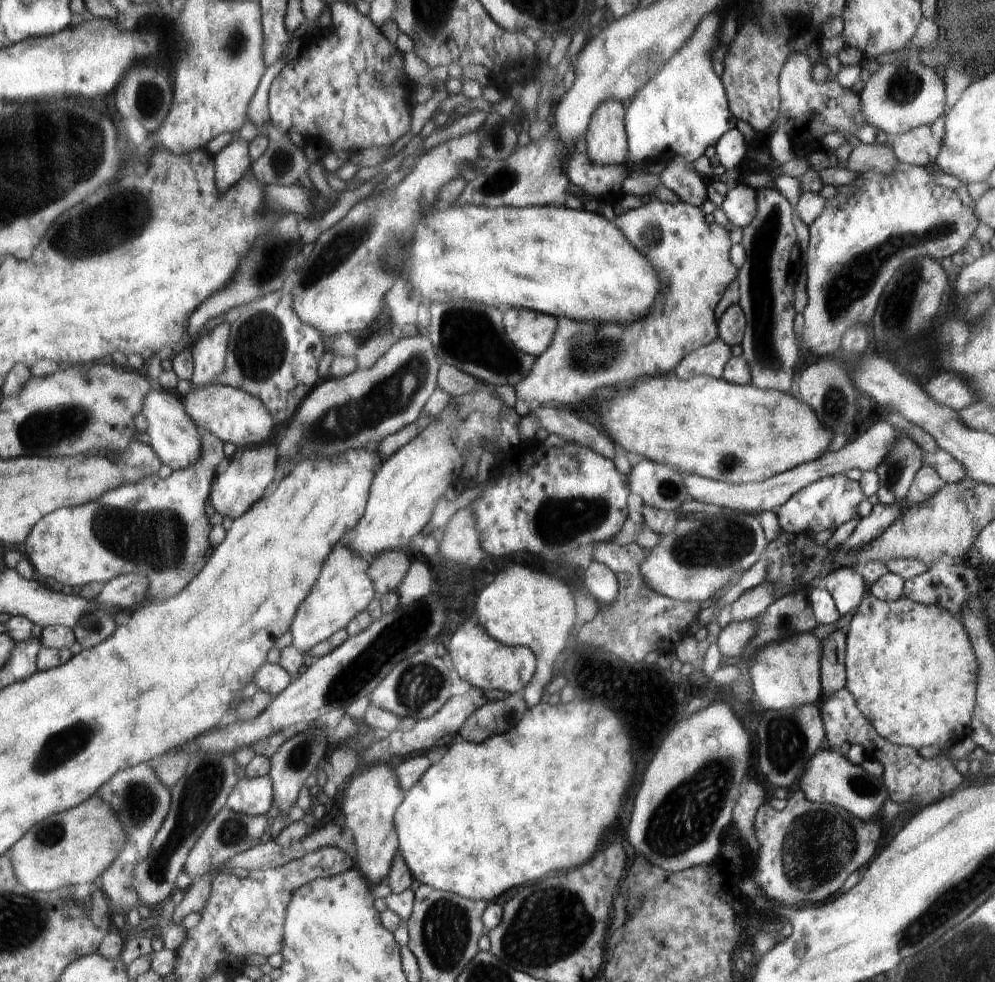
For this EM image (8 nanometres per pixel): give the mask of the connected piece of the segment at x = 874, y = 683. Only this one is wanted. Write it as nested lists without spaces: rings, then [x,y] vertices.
[[[873,595],[866,596],[851,617],[845,623],[845,673],[846,687],[845,689],[854,696],[858,705],[858,710],[862,711],[866,720],[872,724],[877,731],[878,736],[892,742],[892,744],[900,744],[900,746],[911,747],[917,751],[925,746],[944,746],[950,742],[960,742],[964,738],[966,726],[973,720],[974,706],[977,706],[977,673],[978,661],[974,654],[969,634],[964,630],[962,622],[957,616],[950,614],[950,611],[940,606],[926,606],[913,602],[912,599],[904,596],[898,601],[883,602],[881,599],[875,598]]]

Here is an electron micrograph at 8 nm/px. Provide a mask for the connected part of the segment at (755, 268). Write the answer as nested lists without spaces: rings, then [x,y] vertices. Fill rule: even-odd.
[[[775,187],[757,190],[757,214],[754,221],[743,229],[741,246],[746,258],[738,272],[739,306],[745,317],[742,338],[743,356],[751,371],[750,383],[760,390],[791,392],[794,364],[798,358],[798,344],[794,332],[794,286],[800,272],[806,268],[802,250],[792,223],[792,206],[786,196]]]

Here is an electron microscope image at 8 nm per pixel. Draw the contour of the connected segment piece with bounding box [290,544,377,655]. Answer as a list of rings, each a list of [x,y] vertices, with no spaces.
[[[338,544],[329,558],[326,558],[325,566],[322,566],[318,581],[310,590],[305,601],[298,606],[297,614],[292,622],[292,646],[304,655],[306,650],[314,648],[318,642],[326,640],[334,632],[346,629],[358,614],[366,611],[372,598],[377,595],[374,592],[372,578],[368,576],[368,562],[356,554],[352,554],[348,548]]]

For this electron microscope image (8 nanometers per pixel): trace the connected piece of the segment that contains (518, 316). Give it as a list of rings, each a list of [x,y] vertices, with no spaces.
[[[507,309],[502,322],[510,342],[534,358],[541,357],[549,349],[558,329],[557,318],[553,315],[526,309]]]

